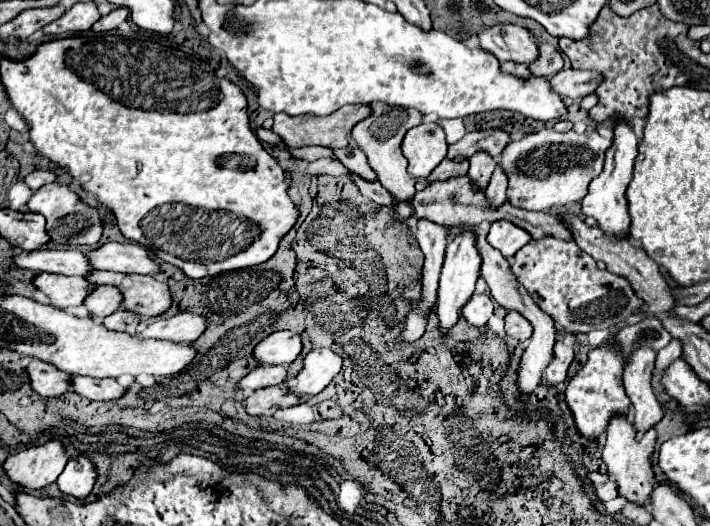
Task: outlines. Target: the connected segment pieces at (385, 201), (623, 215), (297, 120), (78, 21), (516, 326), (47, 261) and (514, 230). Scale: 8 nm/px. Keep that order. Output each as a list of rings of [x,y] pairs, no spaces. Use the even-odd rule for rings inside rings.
[[[351,175],[353,177],[353,181],[359,185],[359,191],[365,195],[365,197],[369,197],[371,201],[375,201],[375,203],[381,203],[381,205],[387,205],[387,207],[393,207],[393,197],[389,197],[389,191],[381,185],[381,183],[369,183],[369,181],[365,181],[365,179],[361,179],[359,175]]]
[[[617,121],[615,129],[613,129],[613,143],[605,153],[605,167],[599,173],[599,177],[595,177],[589,185],[589,193],[585,195],[585,199],[581,201],[583,205],[583,213],[591,215],[597,219],[599,229],[605,233],[617,233],[621,237],[627,235],[629,231],[629,213],[627,213],[627,199],[625,199],[625,191],[629,187],[631,175],[633,175],[633,163],[637,157],[637,137],[631,129],[631,125],[627,121]]]
[[[345,105],[339,111],[327,115],[327,117],[317,117],[317,115],[297,115],[297,117],[289,117],[285,113],[275,113],[275,125],[273,131],[277,135],[283,137],[287,147],[303,147],[303,145],[315,145],[315,143],[323,143],[331,149],[339,149],[339,147],[347,147],[347,135],[351,133],[353,125],[357,121],[361,121],[363,117],[369,115],[369,105]]]
[[[77,1],[71,11],[67,11],[63,17],[59,17],[57,21],[49,23],[43,33],[49,33],[49,35],[69,35],[69,33],[83,33],[83,31],[89,31],[93,27],[95,21],[101,19],[101,13],[97,11],[97,5],[93,1],[89,3],[83,3],[83,1]]]
[[[509,311],[505,315],[505,333],[507,333],[507,337],[513,337],[519,343],[523,343],[523,341],[527,341],[531,337],[533,327],[531,327],[531,323],[521,313]]]
[[[15,249],[17,257],[15,263],[21,269],[33,269],[33,271],[47,271],[47,273],[59,273],[59,275],[83,275],[87,277],[93,271],[93,265],[89,265],[89,259],[85,253],[75,249],[39,249],[31,253],[23,253],[21,249]]]
[[[493,221],[487,241],[499,249],[505,259],[511,259],[521,247],[525,247],[525,243],[531,241],[531,235],[511,221]]]

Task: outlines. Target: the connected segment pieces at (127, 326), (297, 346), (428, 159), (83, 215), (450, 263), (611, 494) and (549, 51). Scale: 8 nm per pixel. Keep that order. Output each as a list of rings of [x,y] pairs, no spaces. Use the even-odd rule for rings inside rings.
[[[115,311],[111,313],[109,317],[105,317],[103,325],[107,329],[113,329],[113,331],[125,331],[129,335],[135,335],[137,333],[137,325],[139,325],[139,315],[133,313],[133,311]]]
[[[277,331],[265,337],[253,351],[255,359],[263,365],[289,365],[303,349],[301,335],[295,331]]]
[[[425,121],[409,129],[401,149],[409,161],[409,173],[417,179],[427,177],[447,155],[443,127],[433,121]]]
[[[35,169],[33,173],[29,173],[25,177],[25,183],[31,189],[35,189],[35,195],[27,203],[29,209],[33,213],[41,213],[47,219],[47,233],[53,237],[55,243],[93,247],[103,235],[103,221],[101,221],[99,211],[95,207],[89,207],[87,203],[83,203],[79,199],[79,195],[67,183],[53,183],[53,181],[57,181],[57,175],[49,169]]]
[[[463,229],[447,245],[445,263],[443,263],[443,269],[441,269],[441,281],[439,281],[439,293],[437,293],[437,315],[439,315],[439,321],[441,321],[441,331],[443,333],[457,323],[463,305],[473,295],[475,283],[479,279],[479,269],[481,269],[481,255],[479,255],[479,249],[475,245],[475,233],[471,229]]]
[[[595,471],[595,473],[589,473],[589,479],[597,491],[597,495],[603,499],[603,501],[611,501],[619,495],[619,485],[607,475],[607,473],[601,473],[601,471]]]
[[[539,43],[539,57],[529,65],[529,69],[535,77],[549,77],[563,69],[563,57],[553,45]]]

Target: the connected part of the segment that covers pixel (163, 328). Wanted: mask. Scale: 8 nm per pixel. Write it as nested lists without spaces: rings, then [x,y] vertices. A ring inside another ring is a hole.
[[[177,313],[171,319],[155,321],[145,331],[147,339],[169,339],[169,341],[195,341],[205,333],[207,321],[197,313]]]

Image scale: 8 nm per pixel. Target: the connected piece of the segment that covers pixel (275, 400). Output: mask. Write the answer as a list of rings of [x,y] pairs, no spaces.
[[[265,387],[259,391],[253,391],[247,401],[245,409],[249,415],[273,415],[279,409],[293,407],[303,403],[301,395],[291,393],[287,387]]]

